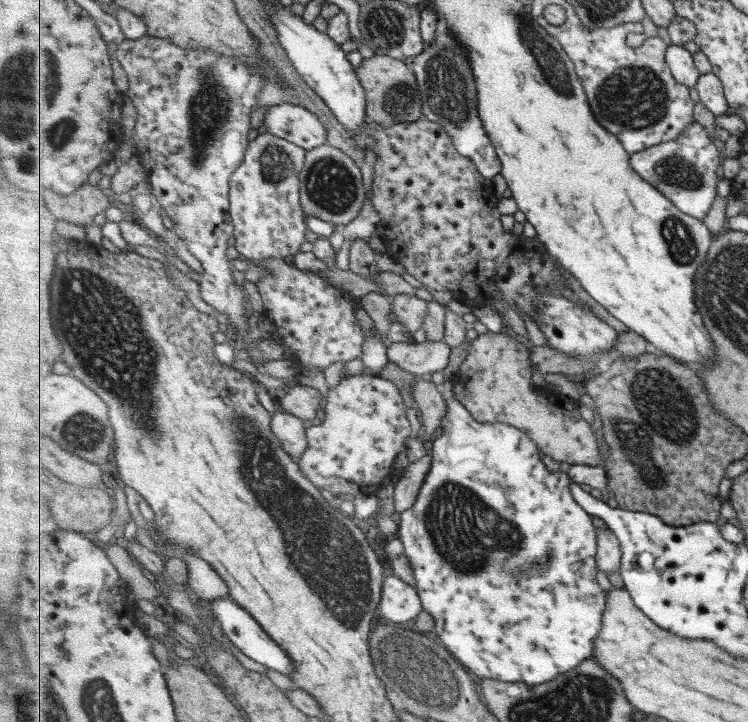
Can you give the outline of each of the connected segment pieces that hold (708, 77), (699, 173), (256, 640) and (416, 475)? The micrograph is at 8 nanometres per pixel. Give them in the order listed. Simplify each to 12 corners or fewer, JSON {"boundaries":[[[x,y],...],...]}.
{"boundaries":[[[710,71],[695,86],[700,102],[714,115],[729,113],[719,75]],[[705,126],[632,154],[632,167],[703,220],[721,150]],[[230,596],[211,601],[222,632],[247,657],[287,676],[289,653]],[[432,450],[400,471],[394,514],[413,508],[433,465]]]}

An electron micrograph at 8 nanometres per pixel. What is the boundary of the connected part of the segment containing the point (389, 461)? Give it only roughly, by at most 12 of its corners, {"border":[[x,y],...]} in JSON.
{"border":[[342,379],[296,461],[333,495],[373,496],[411,434],[399,388]]}

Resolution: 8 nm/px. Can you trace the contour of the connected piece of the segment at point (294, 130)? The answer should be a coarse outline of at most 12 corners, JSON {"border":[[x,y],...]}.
{"border":[[296,103],[270,106],[267,131],[306,150],[327,144],[321,118]]}

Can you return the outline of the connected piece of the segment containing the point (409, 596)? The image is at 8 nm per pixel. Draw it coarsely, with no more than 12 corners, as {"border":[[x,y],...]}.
{"border":[[385,579],[379,614],[401,626],[424,610],[418,590]]}

